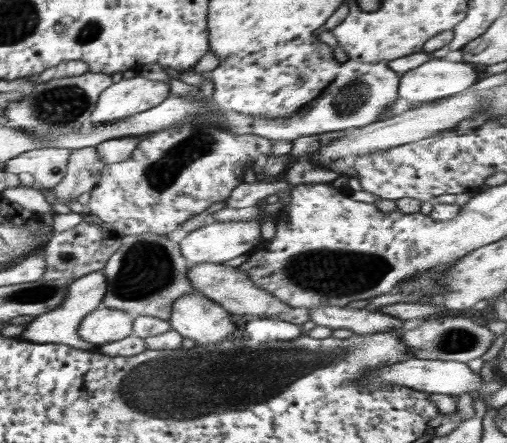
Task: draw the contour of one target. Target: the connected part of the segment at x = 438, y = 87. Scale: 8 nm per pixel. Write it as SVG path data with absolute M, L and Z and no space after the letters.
M431 59L421 67L409 70L400 75L398 86L398 97L406 98L411 102L411 106L421 106L423 103L433 102L434 100L444 99L448 96L456 95L479 81L480 73L473 64L465 62L447 62L443 59Z

